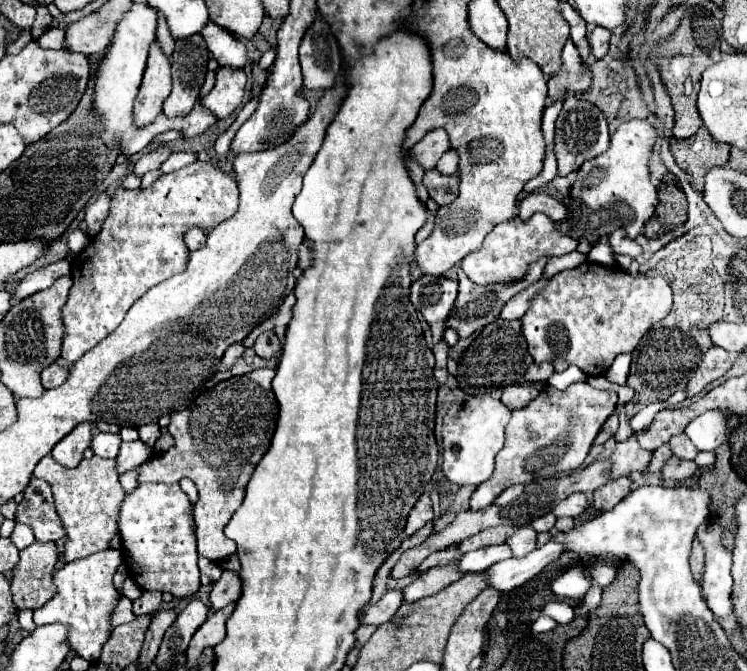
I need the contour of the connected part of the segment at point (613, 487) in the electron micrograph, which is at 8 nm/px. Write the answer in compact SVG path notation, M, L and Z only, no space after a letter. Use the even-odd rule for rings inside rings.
M620 477L620 479L596 489L594 491L594 507L598 511L610 511L614 505L618 505L632 491L630 485L632 485L630 477Z

